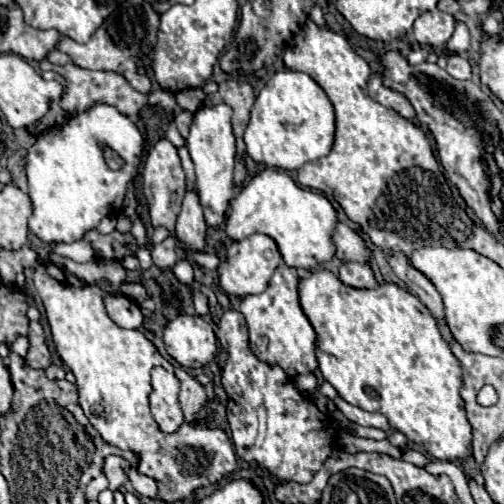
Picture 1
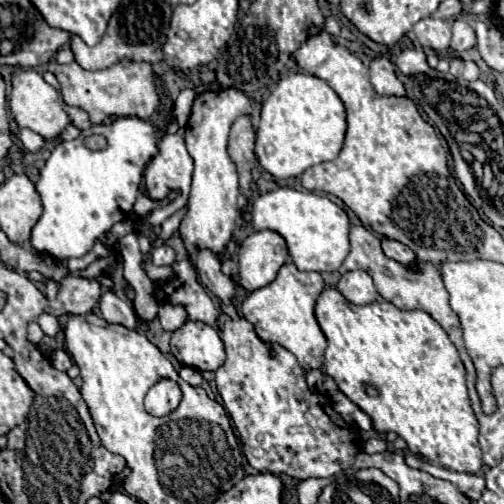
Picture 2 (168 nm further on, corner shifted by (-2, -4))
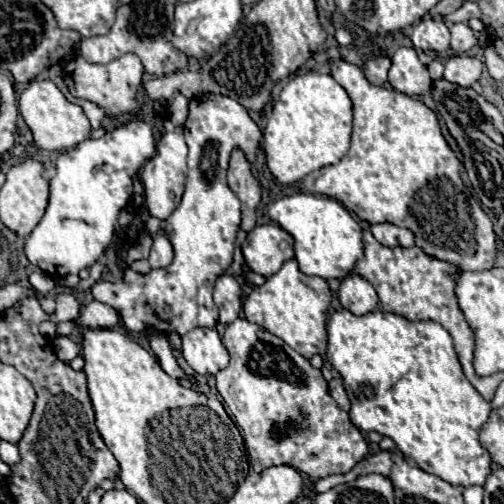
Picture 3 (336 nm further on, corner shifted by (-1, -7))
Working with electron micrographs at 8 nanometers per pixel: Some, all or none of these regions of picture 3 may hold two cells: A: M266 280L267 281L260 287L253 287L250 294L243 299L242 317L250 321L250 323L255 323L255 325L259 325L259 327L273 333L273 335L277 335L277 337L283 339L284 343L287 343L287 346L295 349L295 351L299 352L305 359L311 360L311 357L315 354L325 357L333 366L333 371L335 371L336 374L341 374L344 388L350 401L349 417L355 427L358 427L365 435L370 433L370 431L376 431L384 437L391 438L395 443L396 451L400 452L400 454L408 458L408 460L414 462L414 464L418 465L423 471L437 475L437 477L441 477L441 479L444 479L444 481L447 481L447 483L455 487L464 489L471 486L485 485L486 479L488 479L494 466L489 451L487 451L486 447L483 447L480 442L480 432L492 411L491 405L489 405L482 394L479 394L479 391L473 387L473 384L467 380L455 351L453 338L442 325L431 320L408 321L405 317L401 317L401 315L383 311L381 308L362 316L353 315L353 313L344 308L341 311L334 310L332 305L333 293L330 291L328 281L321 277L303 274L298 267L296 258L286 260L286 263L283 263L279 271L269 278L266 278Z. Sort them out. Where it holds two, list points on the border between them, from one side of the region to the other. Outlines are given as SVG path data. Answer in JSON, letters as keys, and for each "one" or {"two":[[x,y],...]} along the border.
{"A":{"two":[[332,308],[328,313],[326,322],[327,344],[325,356]]}}

